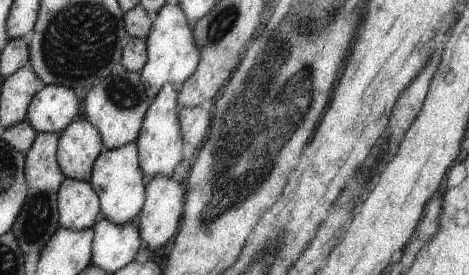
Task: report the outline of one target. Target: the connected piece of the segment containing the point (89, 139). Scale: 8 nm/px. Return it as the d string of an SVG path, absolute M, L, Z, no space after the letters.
M89 120L71 123L58 141L58 162L67 178L89 182L93 165L105 149L102 134Z

